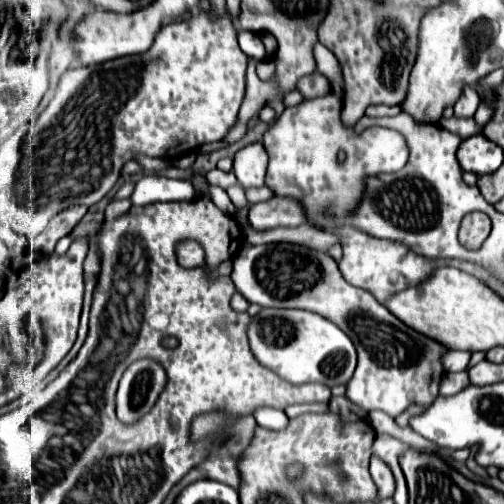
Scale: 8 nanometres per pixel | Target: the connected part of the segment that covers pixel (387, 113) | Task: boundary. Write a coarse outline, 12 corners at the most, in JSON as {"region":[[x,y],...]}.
{"region":[[370,105],[368,117],[394,117],[400,107]]}

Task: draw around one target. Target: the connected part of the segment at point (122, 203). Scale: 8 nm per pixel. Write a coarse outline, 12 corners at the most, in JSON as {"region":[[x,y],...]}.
{"region":[[116,199],[106,207],[106,219],[126,213],[130,199]]}

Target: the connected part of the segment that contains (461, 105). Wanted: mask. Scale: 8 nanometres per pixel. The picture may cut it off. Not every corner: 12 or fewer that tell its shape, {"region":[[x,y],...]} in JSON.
{"region":[[466,87],[454,105],[454,117],[474,117],[480,97]]}

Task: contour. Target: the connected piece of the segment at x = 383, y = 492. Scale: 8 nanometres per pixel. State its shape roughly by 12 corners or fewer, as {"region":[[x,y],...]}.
{"region":[[380,457],[370,459],[370,475],[380,499],[392,497],[396,479]]}

